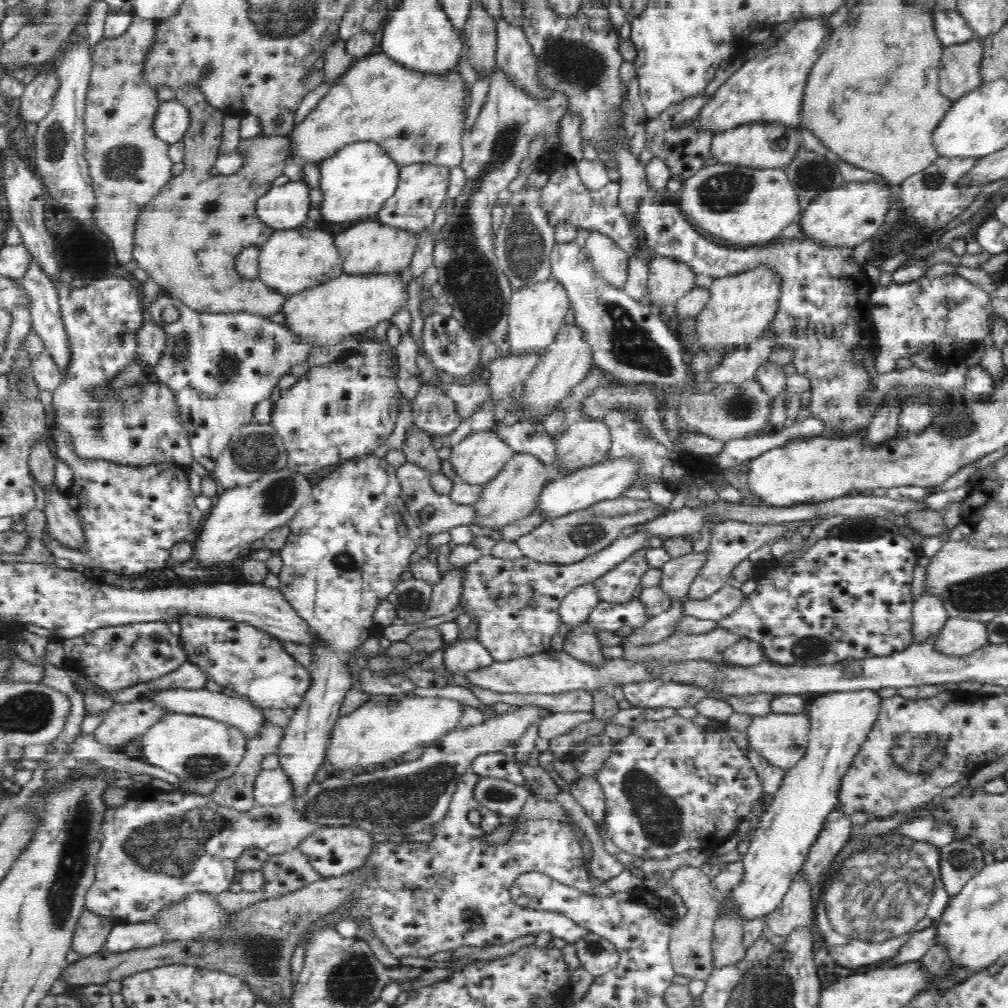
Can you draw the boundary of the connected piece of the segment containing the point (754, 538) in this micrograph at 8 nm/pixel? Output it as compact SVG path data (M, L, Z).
M818 517L781 524L748 523L730 519L713 522L710 524L710 543L712 544L710 545L710 549L713 554L708 565L703 567L700 575L691 585L692 589L690 590L689 596L692 600L708 598L710 594L726 586L726 579L734 575L736 566L740 562L747 560L750 554L754 554L760 548L766 548L768 550L778 540L783 540L786 534L792 534L792 532L799 533L802 528L810 528L810 530L819 528L820 525L826 523L826 519L826 517Z

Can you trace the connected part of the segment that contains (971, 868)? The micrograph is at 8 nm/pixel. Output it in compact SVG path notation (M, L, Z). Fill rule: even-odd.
M966 841L952 842L939 847L941 853L941 881L945 889L957 895L973 876L984 868L984 851Z

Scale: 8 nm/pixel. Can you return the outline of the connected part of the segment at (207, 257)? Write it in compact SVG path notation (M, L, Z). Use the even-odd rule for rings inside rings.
M182 84L173 88L176 101L179 101L188 115L190 126L182 138L186 152L183 163L184 172L172 178L162 188L159 196L147 202L135 222L133 232L132 256L137 268L142 268L147 278L168 297L179 300L186 308L198 314L220 314L220 312L251 312L266 317L279 312L285 303L286 297L269 291L256 278L256 280L241 280L235 273L236 257L248 248L260 248L272 236L271 228L260 224L254 215L256 201L273 186L274 180L284 174L285 160L288 156L287 137L262 138L256 136L252 139L240 139L237 151L246 157L246 168L240 175L233 178L211 176L210 168L214 166L218 148L222 142L223 119L226 112L211 106L206 94L201 90L201 84Z

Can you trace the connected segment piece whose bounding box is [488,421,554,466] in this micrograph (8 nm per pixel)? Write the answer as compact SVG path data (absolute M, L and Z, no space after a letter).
M499 424L488 430L516 455L531 456L540 464L549 466L553 459L553 446L542 424Z

